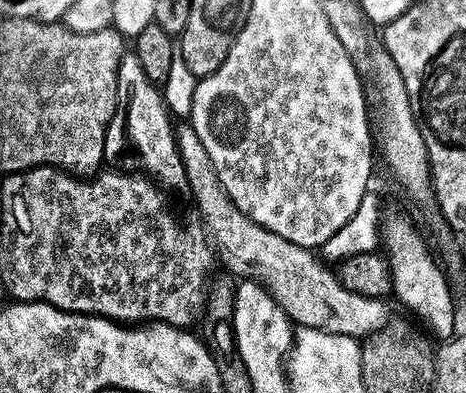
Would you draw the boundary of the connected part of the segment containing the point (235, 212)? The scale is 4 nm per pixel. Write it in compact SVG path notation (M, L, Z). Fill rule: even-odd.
M179 123L174 126L174 132L175 143L185 163L187 189L195 196L195 205L199 208L198 220L228 274L259 282L287 312L292 322L305 329L320 329L326 333L365 339L387 325L389 314L386 300L349 291L332 270L330 273L322 265L324 262L318 256L314 257L316 254L312 250L291 243L251 221L221 187L217 171L213 163L209 163L209 155L201 139L197 139L197 131L193 131L190 123Z

